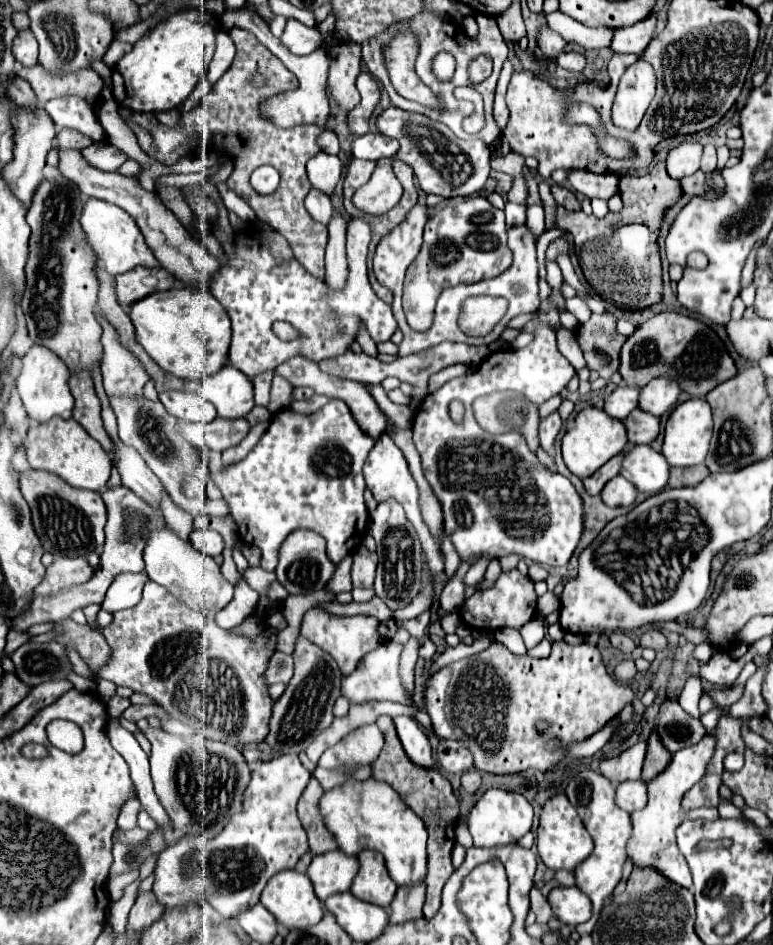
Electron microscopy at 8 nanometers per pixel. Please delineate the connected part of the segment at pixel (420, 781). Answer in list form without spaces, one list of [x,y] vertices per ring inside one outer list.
[[[378,717],[376,725],[380,727],[380,731],[384,733],[384,747],[380,757],[372,763],[372,777],[378,781],[388,783],[390,787],[394,787],[394,791],[400,795],[400,799],[412,807],[416,811],[416,815],[426,823],[428,829],[428,875],[426,875],[426,903],[424,903],[424,917],[432,919],[438,909],[440,909],[440,897],[442,897],[442,889],[448,881],[448,877],[454,873],[452,861],[450,861],[450,851],[454,847],[454,825],[458,821],[458,799],[452,793],[450,783],[434,769],[426,771],[422,767],[414,767],[414,763],[410,763],[406,759],[406,753],[402,751],[402,745],[398,743],[398,735],[396,735],[396,727],[392,717]]]

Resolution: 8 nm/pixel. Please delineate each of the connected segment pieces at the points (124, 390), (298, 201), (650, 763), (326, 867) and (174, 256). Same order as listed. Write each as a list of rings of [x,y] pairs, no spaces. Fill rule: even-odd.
[[[96,309],[96,319],[102,325],[102,339],[100,339],[100,343],[102,343],[102,361],[100,361],[100,365],[102,365],[102,377],[104,377],[106,393],[108,395],[130,395],[130,397],[142,395],[142,387],[150,379],[148,373],[144,371],[142,363],[138,359],[134,359],[134,355],[124,345],[120,345],[116,329],[98,313],[98,309]]]
[[[232,27],[228,31],[228,35],[236,45],[234,63],[216,81],[214,89],[200,101],[198,107],[180,115],[180,125],[174,125],[174,127],[158,125],[158,121],[152,113],[134,113],[132,119],[136,123],[140,123],[144,129],[150,129],[150,133],[154,135],[154,145],[158,149],[156,159],[168,167],[178,163],[180,157],[184,157],[184,155],[180,155],[182,149],[186,153],[194,151],[198,155],[206,153],[208,147],[212,147],[216,151],[224,151],[234,161],[234,171],[228,177],[226,185],[254,209],[254,213],[258,215],[260,221],[270,223],[288,239],[288,243],[294,251],[294,257],[298,259],[298,263],[302,267],[306,267],[306,271],[310,271],[316,279],[324,279],[324,249],[326,249],[328,241],[327,227],[312,221],[312,217],[304,209],[304,199],[312,187],[306,177],[306,163],[316,153],[320,153],[320,147],[316,141],[318,141],[318,135],[324,131],[324,127],[300,125],[294,129],[280,129],[280,127],[274,127],[272,123],[268,123],[258,111],[260,99],[298,87],[298,79],[294,73],[290,73],[284,67],[284,63],[272,51],[268,51],[256,39],[254,33]],[[256,73],[266,77],[266,83],[262,87],[252,85],[252,79]],[[208,121],[210,121],[212,139],[216,139],[216,141],[210,141],[210,145],[208,145],[208,129],[204,129],[204,123],[208,127]],[[260,165],[272,165],[280,173],[280,185],[274,191],[274,195],[258,195],[252,191],[252,187],[248,183],[250,173]]]
[[[656,727],[650,733],[648,739],[648,753],[646,753],[646,761],[644,761],[644,769],[642,769],[642,779],[652,779],[654,775],[658,775],[658,771],[662,771],[662,767],[666,767],[666,763],[670,761],[670,755],[666,751],[666,747],[662,745]]]
[[[328,851],[324,855],[316,855],[308,867],[308,877],[320,901],[326,901],[334,893],[348,891],[356,873],[358,873],[358,859],[342,855],[340,851]]]
[[[60,149],[60,171],[68,179],[72,179],[86,197],[96,197],[96,199],[114,203],[114,205],[122,207],[124,211],[128,211],[134,217],[134,221],[138,223],[138,227],[142,229],[142,233],[146,237],[146,243],[150,245],[150,249],[158,257],[160,265],[166,271],[170,271],[176,279],[182,279],[184,283],[188,283],[188,281],[196,283],[202,291],[210,293],[208,285],[212,283],[214,273],[220,269],[220,263],[204,249],[204,245],[200,241],[196,241],[180,225],[180,221],[174,217],[172,211],[168,211],[162,205],[162,201],[158,199],[156,193],[150,193],[150,191],[140,187],[140,183],[134,175],[124,177],[124,175],[118,175],[118,173],[106,173],[106,171],[94,169],[84,161],[80,151],[62,151],[62,149]]]

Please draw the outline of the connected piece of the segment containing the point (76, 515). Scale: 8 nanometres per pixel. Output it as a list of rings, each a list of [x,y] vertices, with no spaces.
[[[28,469],[20,475],[20,491],[32,511],[32,523],[44,551],[62,557],[88,557],[104,543],[106,507],[98,491],[84,491],[68,485],[46,471]]]

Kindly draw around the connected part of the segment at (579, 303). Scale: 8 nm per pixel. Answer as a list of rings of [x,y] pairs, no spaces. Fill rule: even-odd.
[[[574,297],[574,299],[566,299],[566,307],[568,307],[568,311],[570,311],[580,323],[586,323],[586,321],[590,319],[590,315],[592,315],[590,307],[588,307],[582,299],[578,299],[578,297]]]

